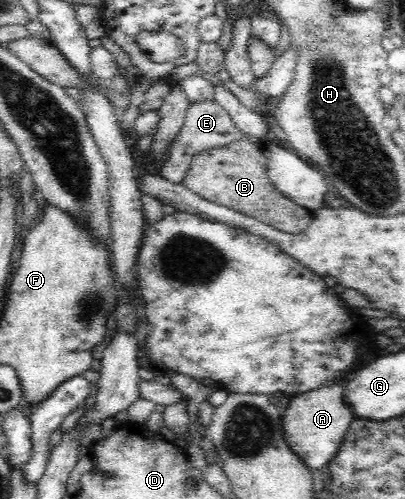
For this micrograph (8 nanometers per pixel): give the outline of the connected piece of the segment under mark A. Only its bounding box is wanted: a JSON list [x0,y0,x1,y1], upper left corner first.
[281,378,355,470]

